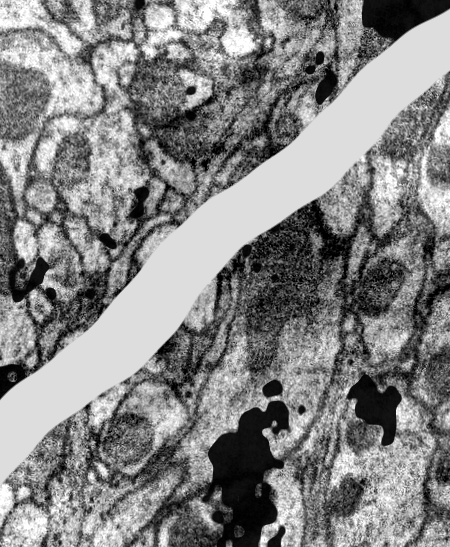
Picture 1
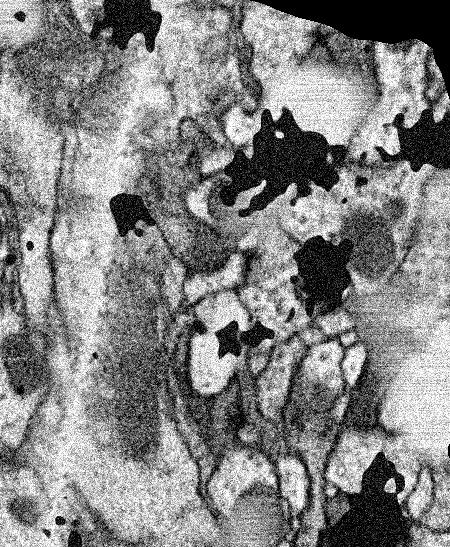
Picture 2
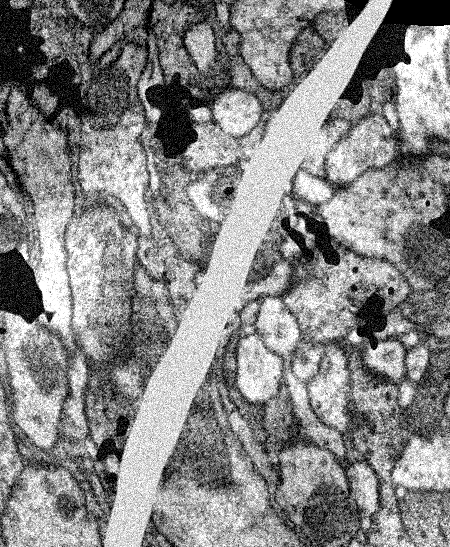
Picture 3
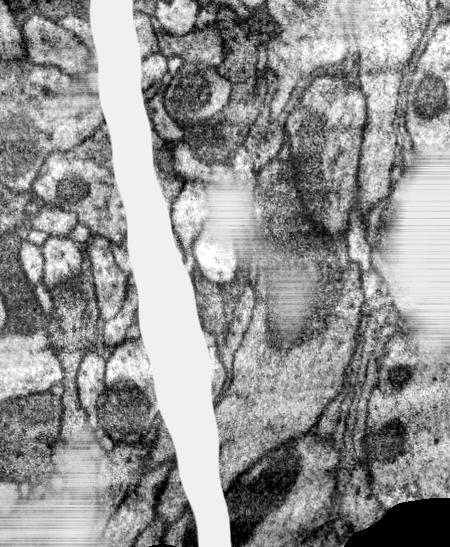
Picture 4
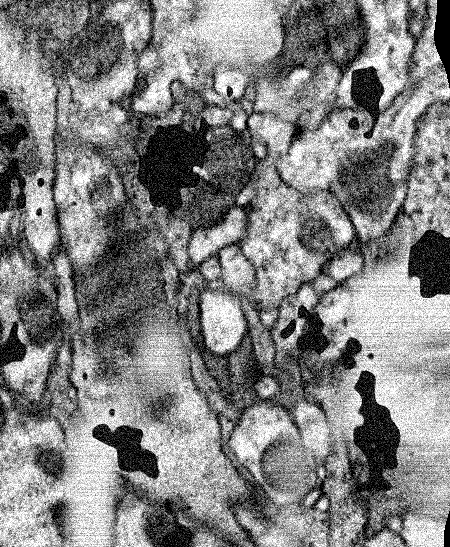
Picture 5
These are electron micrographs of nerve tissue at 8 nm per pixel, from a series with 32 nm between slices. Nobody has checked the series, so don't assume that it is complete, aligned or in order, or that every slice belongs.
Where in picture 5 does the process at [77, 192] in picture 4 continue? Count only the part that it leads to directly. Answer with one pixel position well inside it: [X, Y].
[290, 236]

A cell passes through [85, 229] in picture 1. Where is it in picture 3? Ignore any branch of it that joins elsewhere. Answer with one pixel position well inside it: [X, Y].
[329, 391]

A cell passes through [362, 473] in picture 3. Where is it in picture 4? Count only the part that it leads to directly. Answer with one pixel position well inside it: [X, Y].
[90, 379]

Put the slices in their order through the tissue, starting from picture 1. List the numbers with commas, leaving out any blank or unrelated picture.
1, 5, 2, 4, 3

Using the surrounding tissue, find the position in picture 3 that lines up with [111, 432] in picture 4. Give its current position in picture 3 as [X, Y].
[348, 539]

